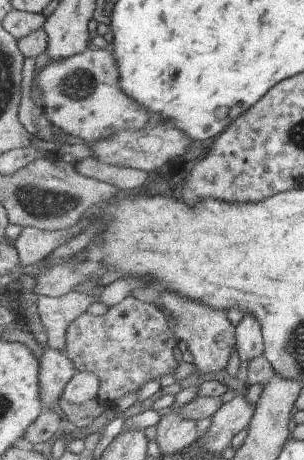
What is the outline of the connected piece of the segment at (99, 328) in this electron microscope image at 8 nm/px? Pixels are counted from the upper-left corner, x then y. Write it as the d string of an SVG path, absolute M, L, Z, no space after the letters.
M127 297L119 305L112 307L105 315L94 316L90 312L81 314L69 328L68 353L80 372L94 373L101 378L100 399L104 404L115 405L122 396L134 394L144 388L150 380L174 374L180 368L176 358L176 340L170 328L170 320L156 304L142 302Z

